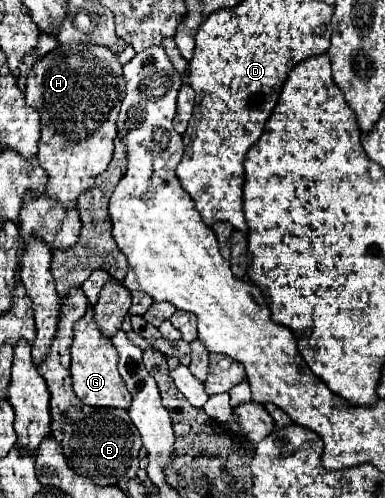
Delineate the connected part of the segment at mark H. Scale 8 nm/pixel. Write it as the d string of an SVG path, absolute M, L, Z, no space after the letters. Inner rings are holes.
M70 43L58 45L52 53L44 55L36 65L30 67L26 77L26 101L40 113L40 139L38 139L38 161L48 173L46 193L62 203L76 201L80 193L88 191L96 177L104 173L112 159L116 119L120 105L126 95L126 79L122 75L120 61L104 45L94 43Z

